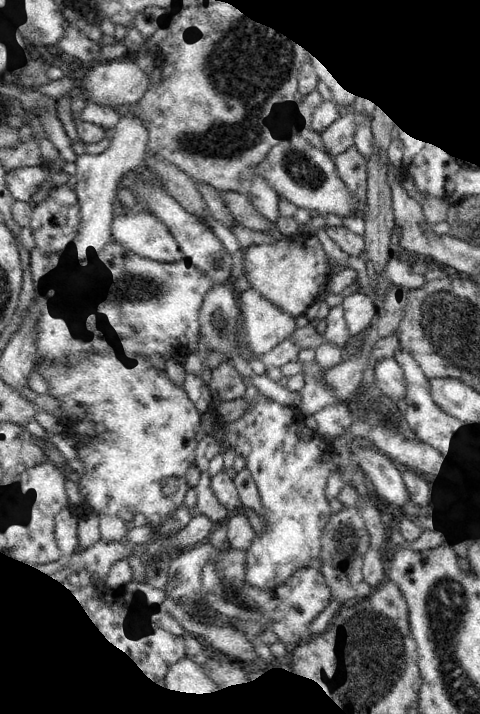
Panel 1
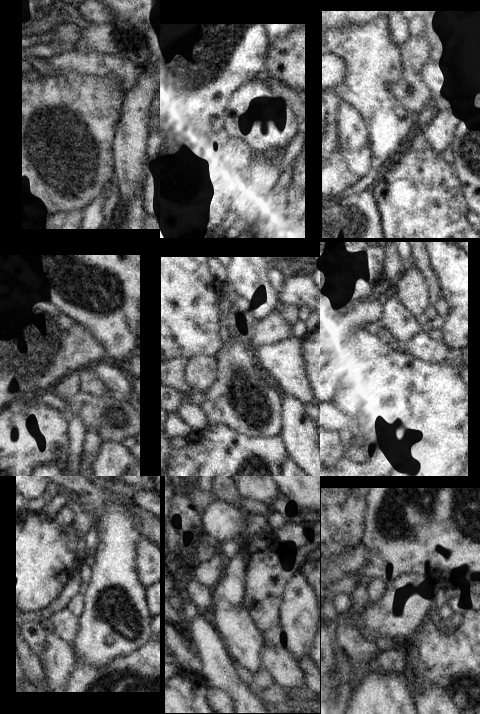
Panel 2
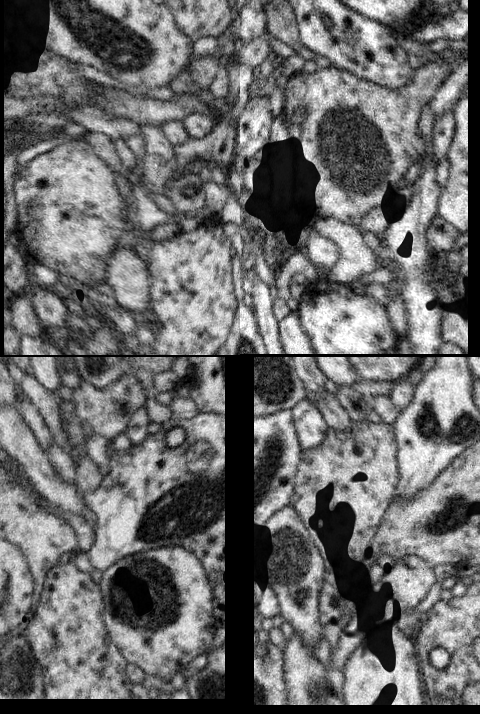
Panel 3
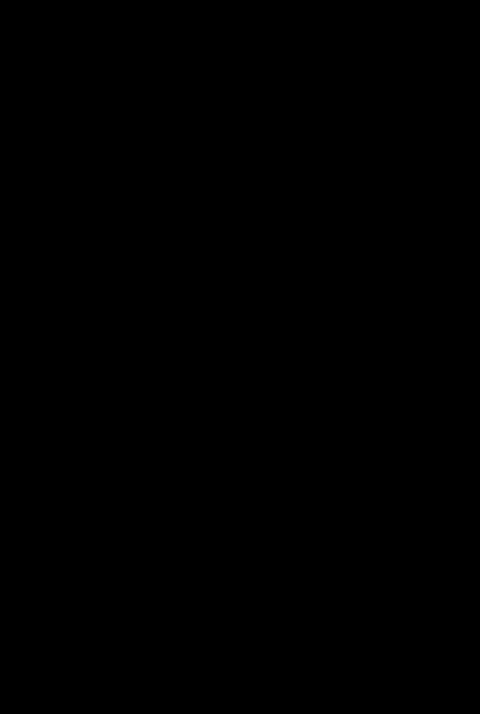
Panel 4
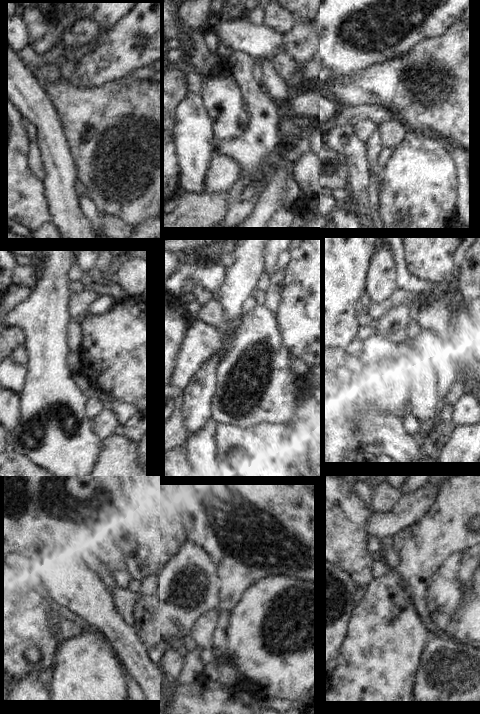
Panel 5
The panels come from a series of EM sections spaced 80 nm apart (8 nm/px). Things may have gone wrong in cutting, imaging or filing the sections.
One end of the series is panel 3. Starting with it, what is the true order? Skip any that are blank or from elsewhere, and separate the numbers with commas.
3, 5, 2, 1

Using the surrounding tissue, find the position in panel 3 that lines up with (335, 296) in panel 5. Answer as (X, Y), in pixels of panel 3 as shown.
(188, 316)

